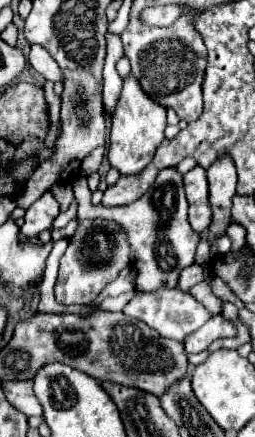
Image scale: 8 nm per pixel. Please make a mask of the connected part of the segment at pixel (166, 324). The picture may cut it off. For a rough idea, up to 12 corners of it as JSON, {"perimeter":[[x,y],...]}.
{"perimeter":[[179,288],[137,292],[123,312],[183,342],[211,312]]}

